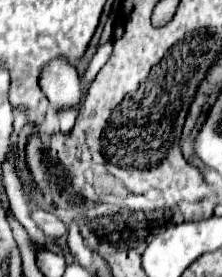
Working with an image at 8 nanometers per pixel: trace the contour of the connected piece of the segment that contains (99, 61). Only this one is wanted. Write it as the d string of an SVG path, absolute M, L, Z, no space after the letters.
M111 40L98 48L98 52L96 52L90 60L90 64L84 74L84 79L82 79L82 91L88 87L88 83L92 83L92 79L95 79L97 73L108 61L112 49L113 46Z

